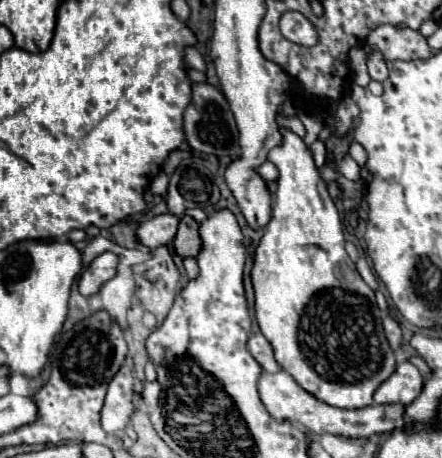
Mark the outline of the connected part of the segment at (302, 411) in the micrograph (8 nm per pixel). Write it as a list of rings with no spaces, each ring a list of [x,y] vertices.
[[[279,370],[277,374],[261,374],[259,378],[259,394],[261,402],[265,404],[267,412],[277,418],[277,420],[289,420],[305,426],[309,432],[315,434],[335,434],[335,436],[345,436],[345,438],[369,438],[373,434],[391,434],[393,430],[403,430],[405,428],[405,406],[401,404],[373,404],[367,408],[359,410],[343,410],[329,406],[321,400],[317,400],[313,394],[303,390],[291,374],[285,370]]]

